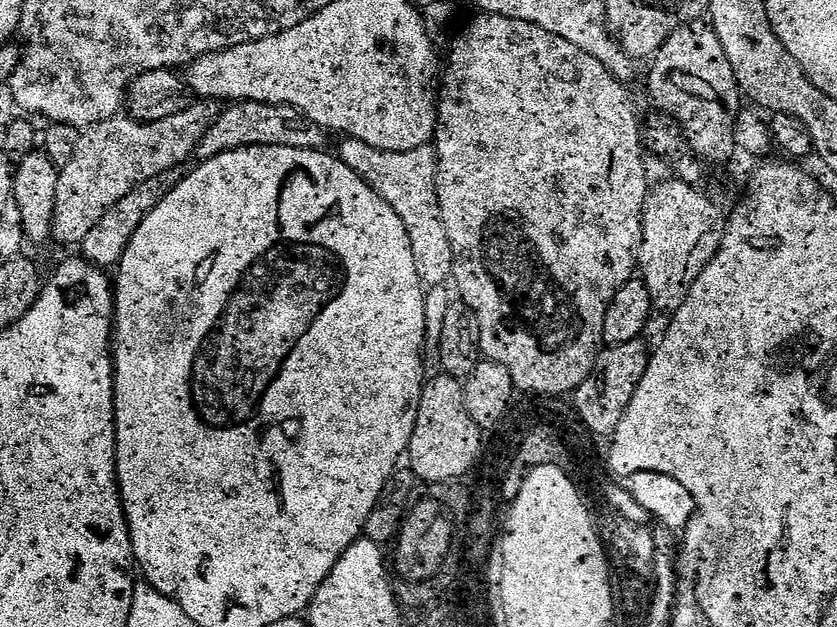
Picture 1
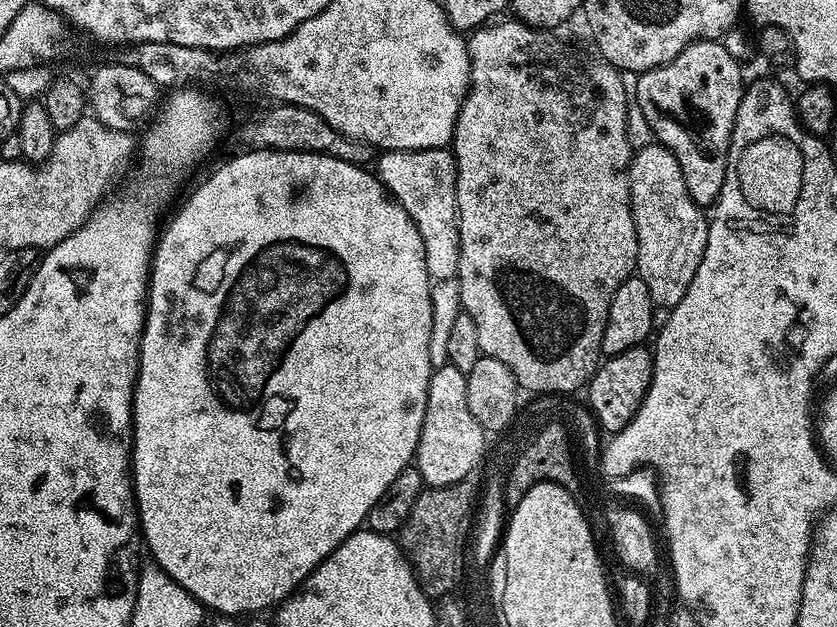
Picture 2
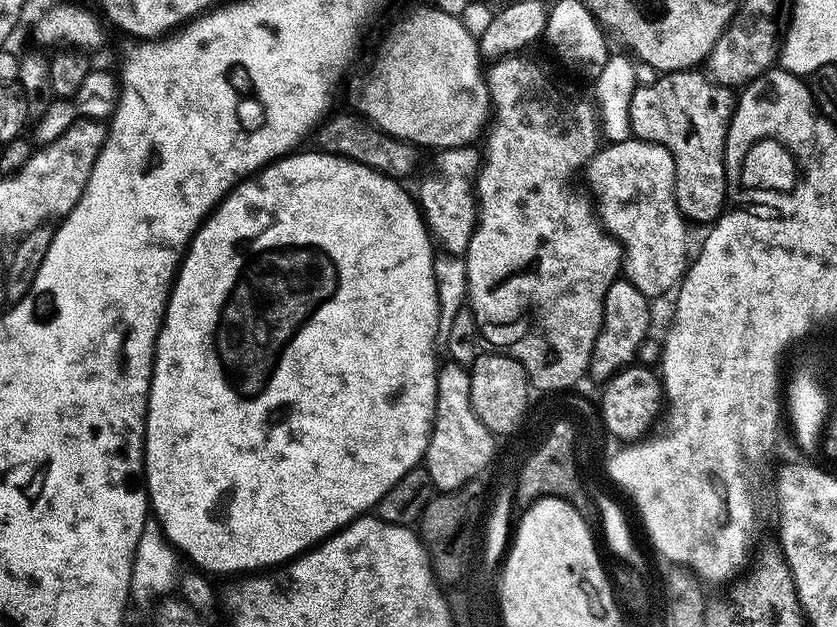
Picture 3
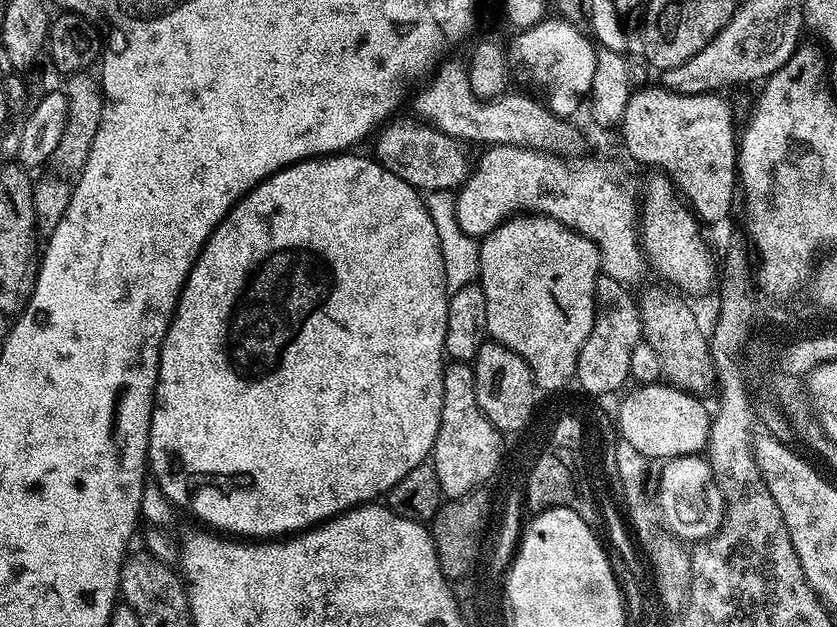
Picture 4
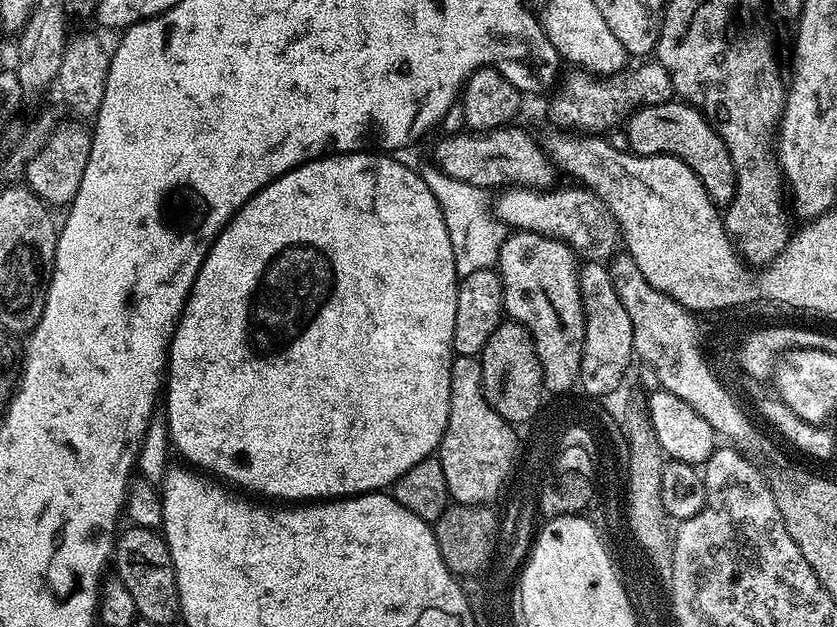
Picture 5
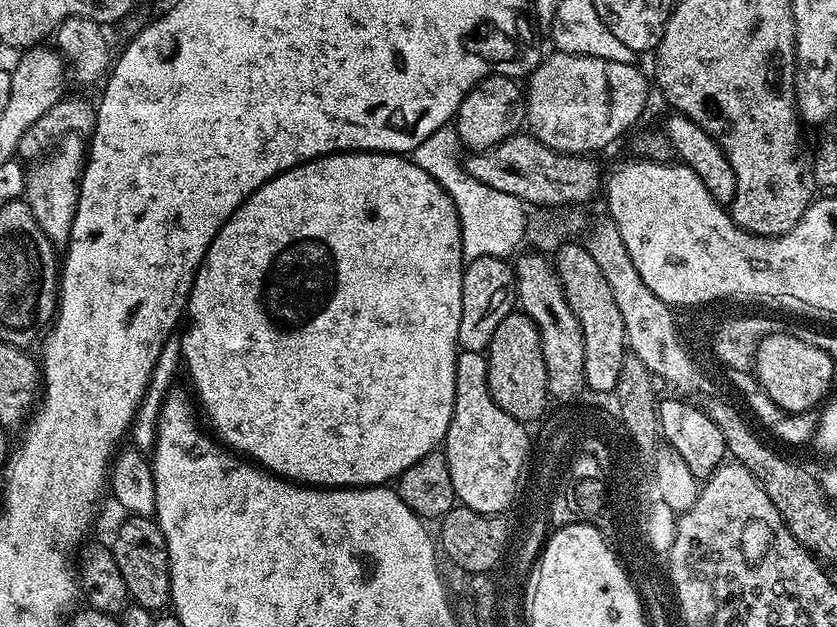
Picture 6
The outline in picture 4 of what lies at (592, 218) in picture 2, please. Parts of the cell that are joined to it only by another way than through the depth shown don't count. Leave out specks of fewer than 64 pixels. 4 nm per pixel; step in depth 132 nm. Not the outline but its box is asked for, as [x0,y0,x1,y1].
[478,214,602,392]

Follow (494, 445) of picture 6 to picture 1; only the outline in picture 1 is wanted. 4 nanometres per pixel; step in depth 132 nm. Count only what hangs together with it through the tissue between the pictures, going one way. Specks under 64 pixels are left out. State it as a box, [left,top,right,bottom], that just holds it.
[406,374,478,481]

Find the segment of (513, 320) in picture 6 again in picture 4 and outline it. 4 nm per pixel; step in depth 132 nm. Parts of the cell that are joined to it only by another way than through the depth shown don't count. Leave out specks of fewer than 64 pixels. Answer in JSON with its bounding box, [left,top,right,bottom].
[472,342,538,434]

